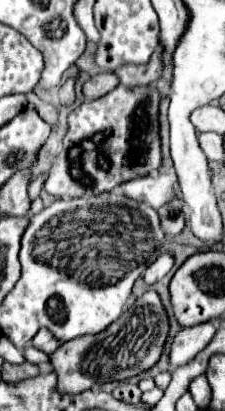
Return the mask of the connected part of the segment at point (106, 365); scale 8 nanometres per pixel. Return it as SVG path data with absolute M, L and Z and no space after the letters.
M154 290L144 292L142 302L140 304L134 302L130 308L126 308L122 316L106 330L68 340L50 356L50 364L58 372L58 390L78 394L90 390L92 386L130 380L150 370L162 356L168 330L170 330L168 314L162 306L158 292Z

